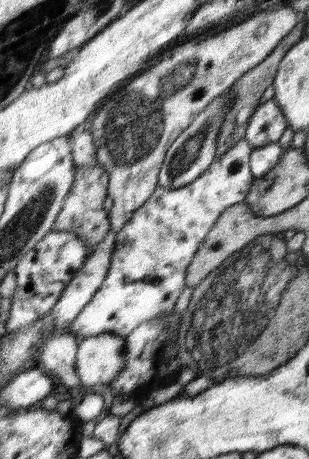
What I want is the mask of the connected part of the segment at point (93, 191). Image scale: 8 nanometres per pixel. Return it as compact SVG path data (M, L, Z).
M97 161L91 167L77 165L75 166L75 181L71 187L51 233L55 233L54 231L73 233L91 251L99 247L99 243L103 243L103 239L110 233L110 214L103 208L103 201L109 194L110 173L103 166L99 166Z

